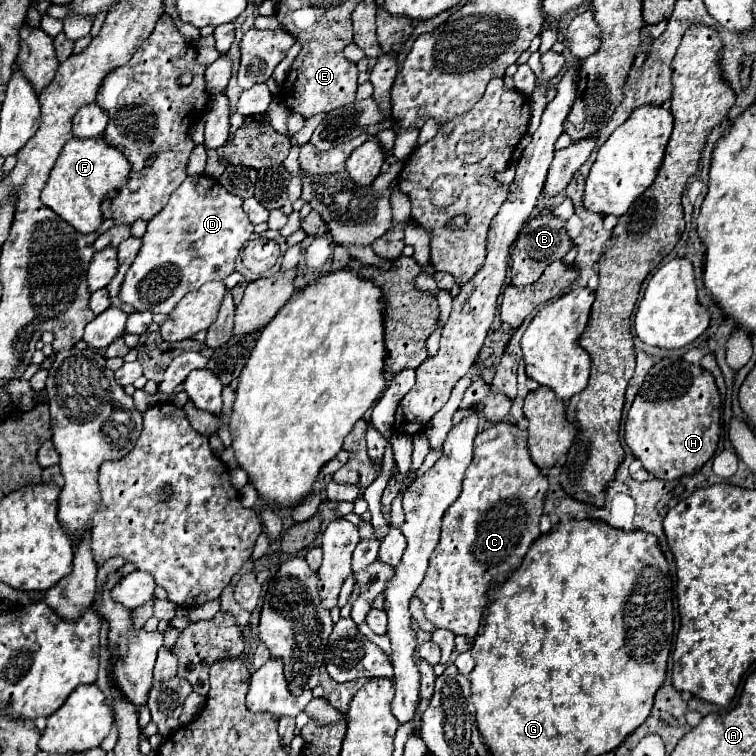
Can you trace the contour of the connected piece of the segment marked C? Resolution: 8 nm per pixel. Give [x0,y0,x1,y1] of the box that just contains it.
[416,421,548,639]

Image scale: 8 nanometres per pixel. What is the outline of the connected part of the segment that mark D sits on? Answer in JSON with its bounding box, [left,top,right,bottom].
[120,175,254,313]

